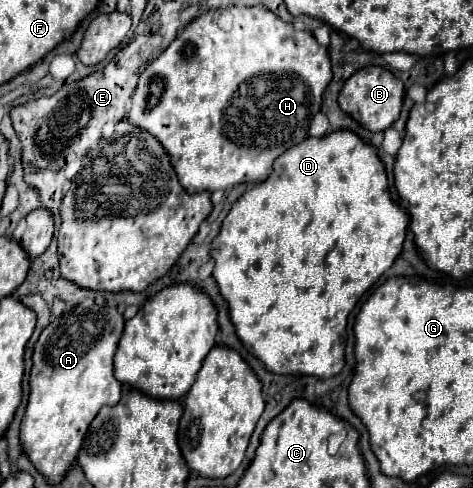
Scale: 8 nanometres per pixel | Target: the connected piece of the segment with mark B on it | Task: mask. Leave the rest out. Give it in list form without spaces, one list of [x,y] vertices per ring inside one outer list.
[[[367,66],[355,72],[345,82],[343,90],[339,92],[339,108],[345,114],[349,114],[353,120],[357,120],[363,128],[371,132],[383,132],[399,118],[403,96],[405,96],[405,88],[401,80],[397,80],[389,70],[381,66]]]

